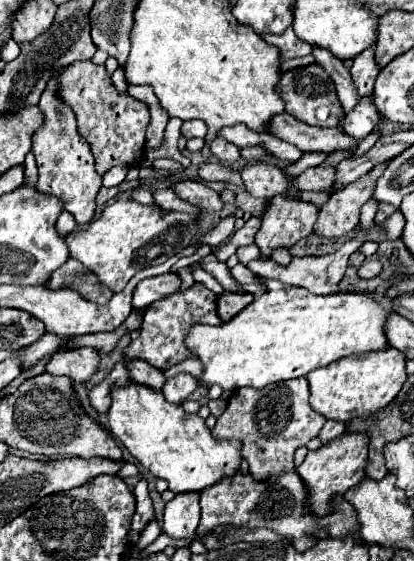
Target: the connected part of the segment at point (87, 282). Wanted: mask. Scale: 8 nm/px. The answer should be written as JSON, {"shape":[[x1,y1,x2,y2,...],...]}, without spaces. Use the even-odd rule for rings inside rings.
{"shape":[[68,258,64,262,64,266,60,266,52,274,52,278,48,282,48,288,58,290,58,288,62,288,62,284,64,284,64,288,70,288,70,290,76,290,76,292,84,294,86,300,92,300,96,304,108,302,108,298,112,298,112,294,114,294,112,290,108,290,96,278,96,274,92,274,90,270,86,270,84,264,78,262,78,260,74,260,74,258]]}

